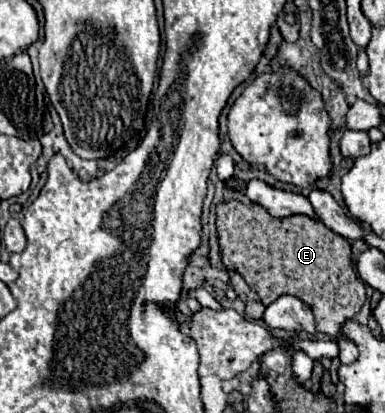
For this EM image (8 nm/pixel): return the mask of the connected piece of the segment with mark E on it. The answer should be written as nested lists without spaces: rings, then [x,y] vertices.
[[[224,202],[216,208],[216,228],[222,262],[228,272],[236,268],[266,306],[284,294],[292,294],[310,304],[318,332],[336,340],[340,362],[350,364],[356,360],[356,344],[342,340],[340,324],[362,308],[366,290],[354,272],[352,248],[346,238],[308,216],[272,218],[262,206],[246,206],[240,202]]]

